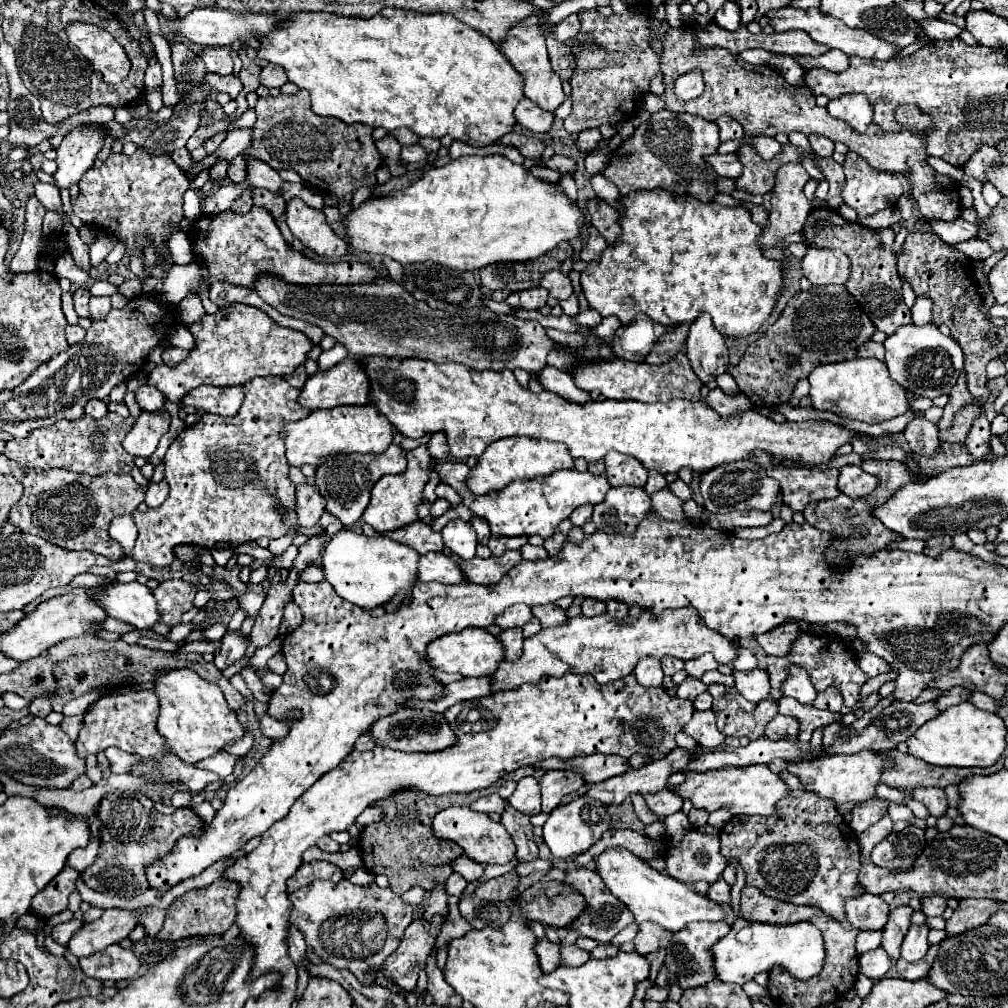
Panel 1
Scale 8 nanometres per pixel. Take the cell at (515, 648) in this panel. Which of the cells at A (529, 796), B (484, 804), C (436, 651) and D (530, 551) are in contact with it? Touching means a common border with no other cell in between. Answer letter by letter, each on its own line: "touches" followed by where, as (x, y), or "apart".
A: apart
B: apart
C: touches (502, 646)
D: apart

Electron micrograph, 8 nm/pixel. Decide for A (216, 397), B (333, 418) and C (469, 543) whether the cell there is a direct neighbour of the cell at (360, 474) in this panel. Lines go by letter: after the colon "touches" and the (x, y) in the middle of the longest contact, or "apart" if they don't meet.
A: apart
B: touches (356, 452)
C: apart

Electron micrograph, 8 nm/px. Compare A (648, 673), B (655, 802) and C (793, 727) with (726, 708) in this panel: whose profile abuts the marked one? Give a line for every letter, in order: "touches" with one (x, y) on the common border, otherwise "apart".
A: apart
B: apart
C: touches (767, 723)

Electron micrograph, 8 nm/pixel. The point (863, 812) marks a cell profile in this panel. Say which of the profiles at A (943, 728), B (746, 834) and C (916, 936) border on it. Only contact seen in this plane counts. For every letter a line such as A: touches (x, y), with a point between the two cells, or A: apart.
A: apart
B: touches (852, 830)
C: apart

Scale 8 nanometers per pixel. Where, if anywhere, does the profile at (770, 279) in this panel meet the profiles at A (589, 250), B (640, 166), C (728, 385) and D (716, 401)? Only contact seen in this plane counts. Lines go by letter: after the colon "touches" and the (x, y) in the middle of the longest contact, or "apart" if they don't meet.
A: touches (600, 256)
B: touches (670, 191)
C: apart
D: apart

